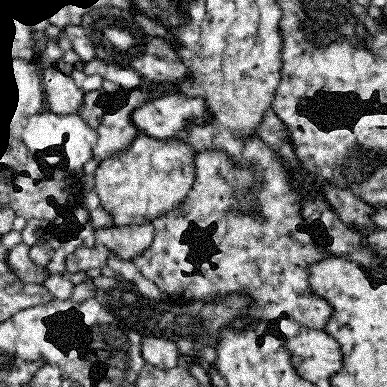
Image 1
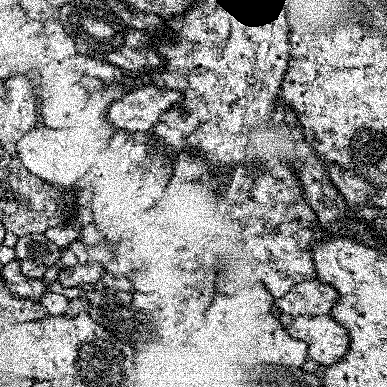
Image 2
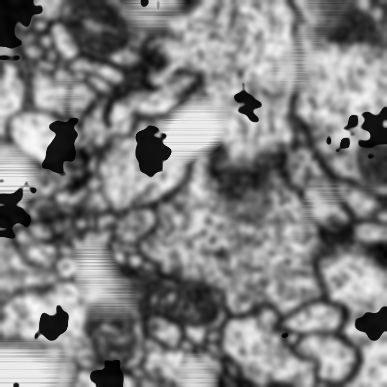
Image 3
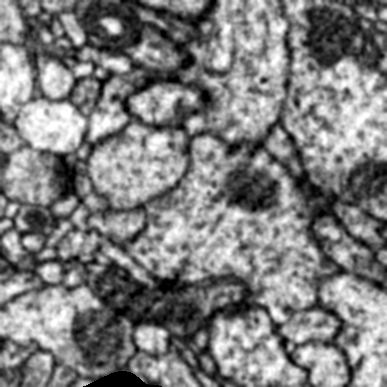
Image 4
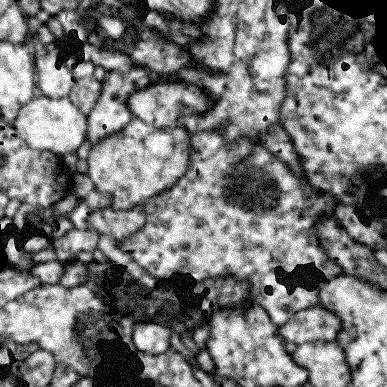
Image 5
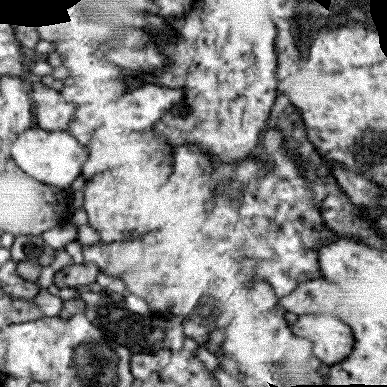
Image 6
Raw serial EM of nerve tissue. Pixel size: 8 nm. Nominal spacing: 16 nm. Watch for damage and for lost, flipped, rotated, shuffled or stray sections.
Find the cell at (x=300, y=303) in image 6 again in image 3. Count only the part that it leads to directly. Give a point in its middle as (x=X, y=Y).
(x=322, y=316)

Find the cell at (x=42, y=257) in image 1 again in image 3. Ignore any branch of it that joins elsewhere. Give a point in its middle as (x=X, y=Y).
(x=38, y=230)

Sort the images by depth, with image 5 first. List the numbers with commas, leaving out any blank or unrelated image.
5, 4, 1, 6, 2, 3

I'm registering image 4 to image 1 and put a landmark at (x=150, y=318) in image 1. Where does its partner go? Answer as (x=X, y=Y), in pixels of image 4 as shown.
(x=142, y=304)

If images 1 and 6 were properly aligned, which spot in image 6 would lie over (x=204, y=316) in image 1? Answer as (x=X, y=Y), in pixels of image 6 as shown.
(x=212, y=296)

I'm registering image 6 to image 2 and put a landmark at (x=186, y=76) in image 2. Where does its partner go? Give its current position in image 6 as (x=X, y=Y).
(x=185, y=74)

